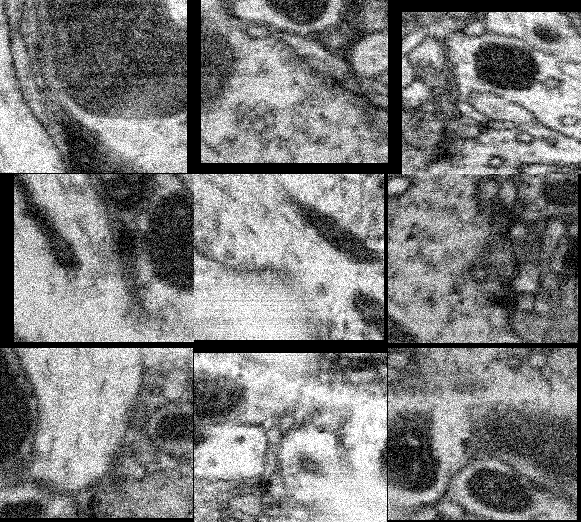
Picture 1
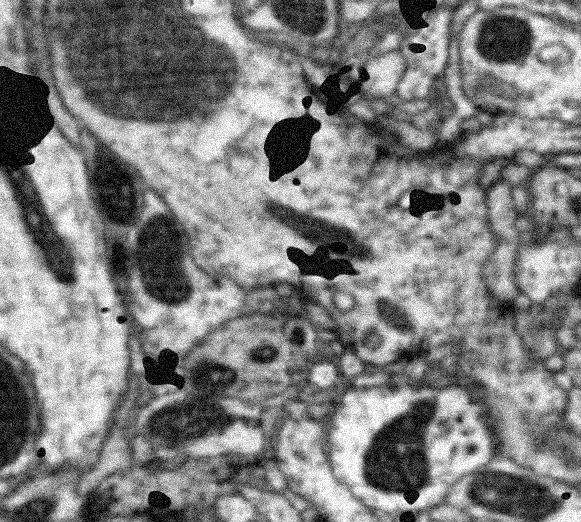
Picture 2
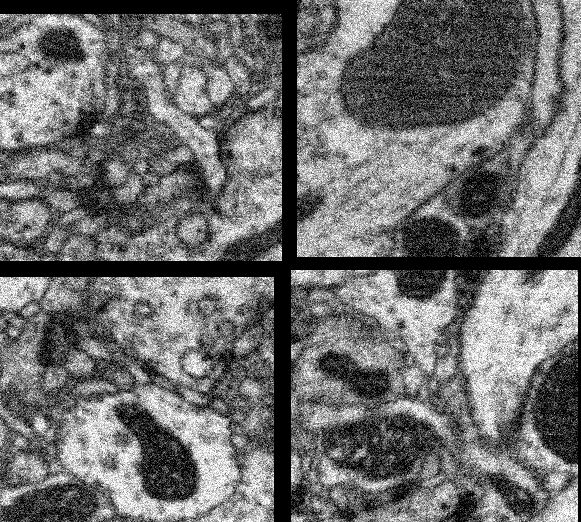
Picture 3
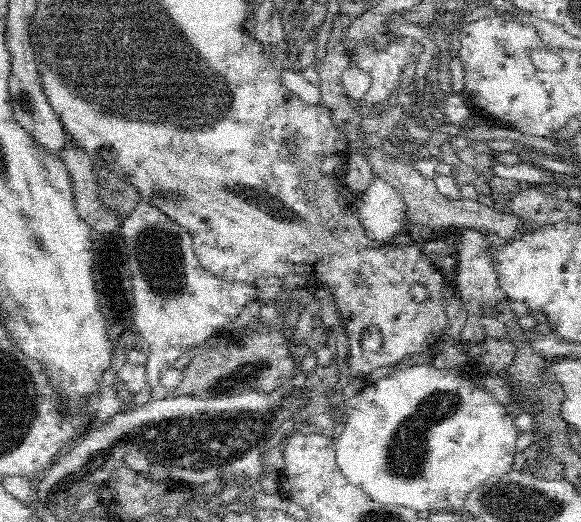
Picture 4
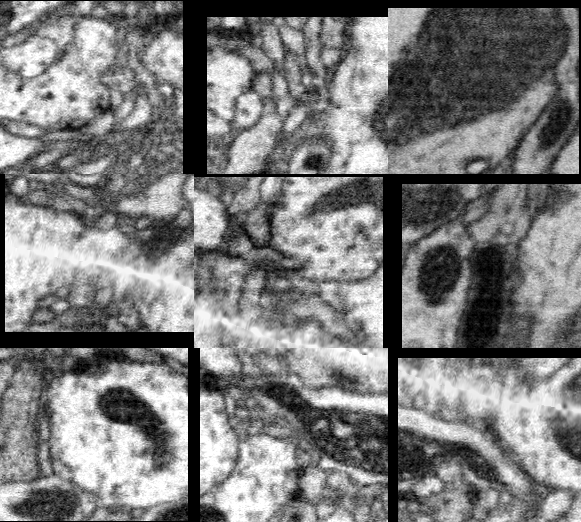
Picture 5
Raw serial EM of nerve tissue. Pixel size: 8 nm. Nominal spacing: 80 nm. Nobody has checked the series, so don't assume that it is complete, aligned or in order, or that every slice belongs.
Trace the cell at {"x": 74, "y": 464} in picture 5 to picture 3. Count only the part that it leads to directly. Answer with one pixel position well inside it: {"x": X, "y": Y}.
{"x": 161, "y": 456}

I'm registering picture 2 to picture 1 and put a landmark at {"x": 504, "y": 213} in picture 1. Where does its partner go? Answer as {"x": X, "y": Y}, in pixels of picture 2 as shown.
{"x": 521, "y": 223}

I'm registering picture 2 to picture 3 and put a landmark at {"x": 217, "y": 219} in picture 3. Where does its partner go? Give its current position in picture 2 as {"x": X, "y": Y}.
{"x": 355, "y": 206}

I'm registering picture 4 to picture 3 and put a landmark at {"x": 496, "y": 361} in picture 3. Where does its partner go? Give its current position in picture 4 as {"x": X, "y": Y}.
{"x": 78, "y": 360}

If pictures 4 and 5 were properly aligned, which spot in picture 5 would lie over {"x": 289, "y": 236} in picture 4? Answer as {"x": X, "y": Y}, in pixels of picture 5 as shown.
{"x": 293, "y": 240}

